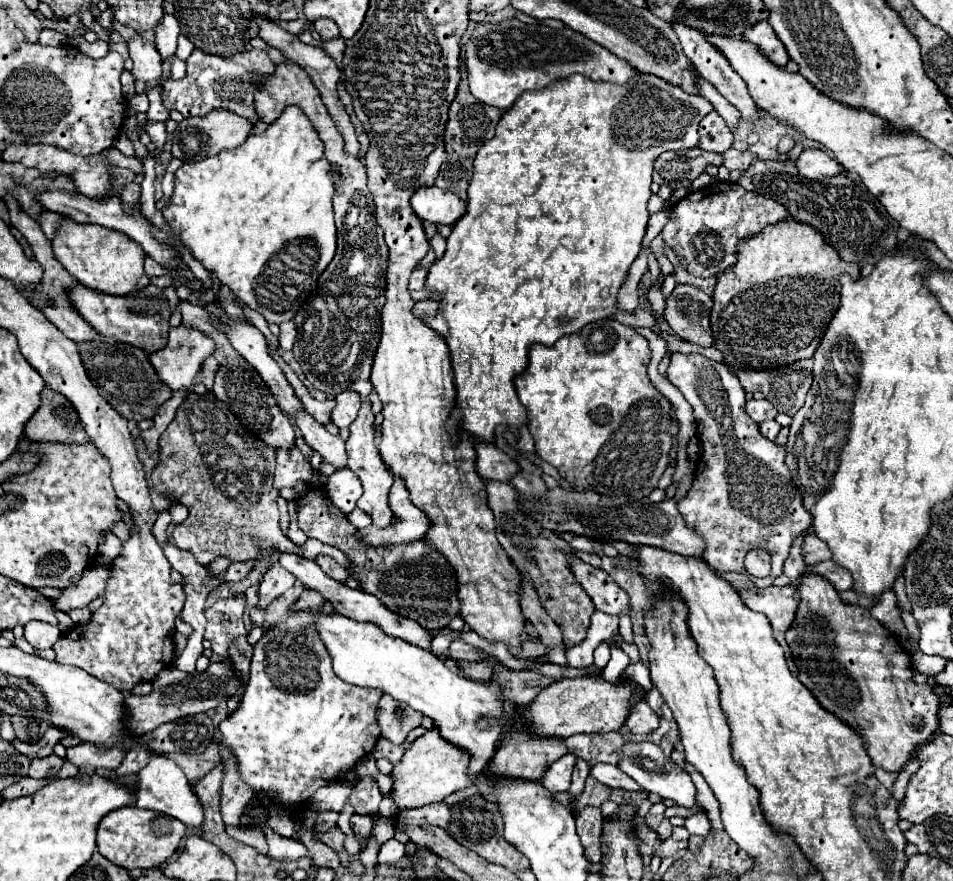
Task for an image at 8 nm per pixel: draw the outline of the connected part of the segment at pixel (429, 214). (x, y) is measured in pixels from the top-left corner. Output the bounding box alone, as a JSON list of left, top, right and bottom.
[411,186,467,226]

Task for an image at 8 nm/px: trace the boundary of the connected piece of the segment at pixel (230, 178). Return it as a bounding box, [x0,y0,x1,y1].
[163,106,339,324]

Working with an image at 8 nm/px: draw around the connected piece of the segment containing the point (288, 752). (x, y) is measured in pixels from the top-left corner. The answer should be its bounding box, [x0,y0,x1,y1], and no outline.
[221,610,383,804]

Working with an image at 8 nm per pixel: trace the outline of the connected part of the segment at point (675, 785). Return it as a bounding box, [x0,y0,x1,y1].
[617,744,695,808]

